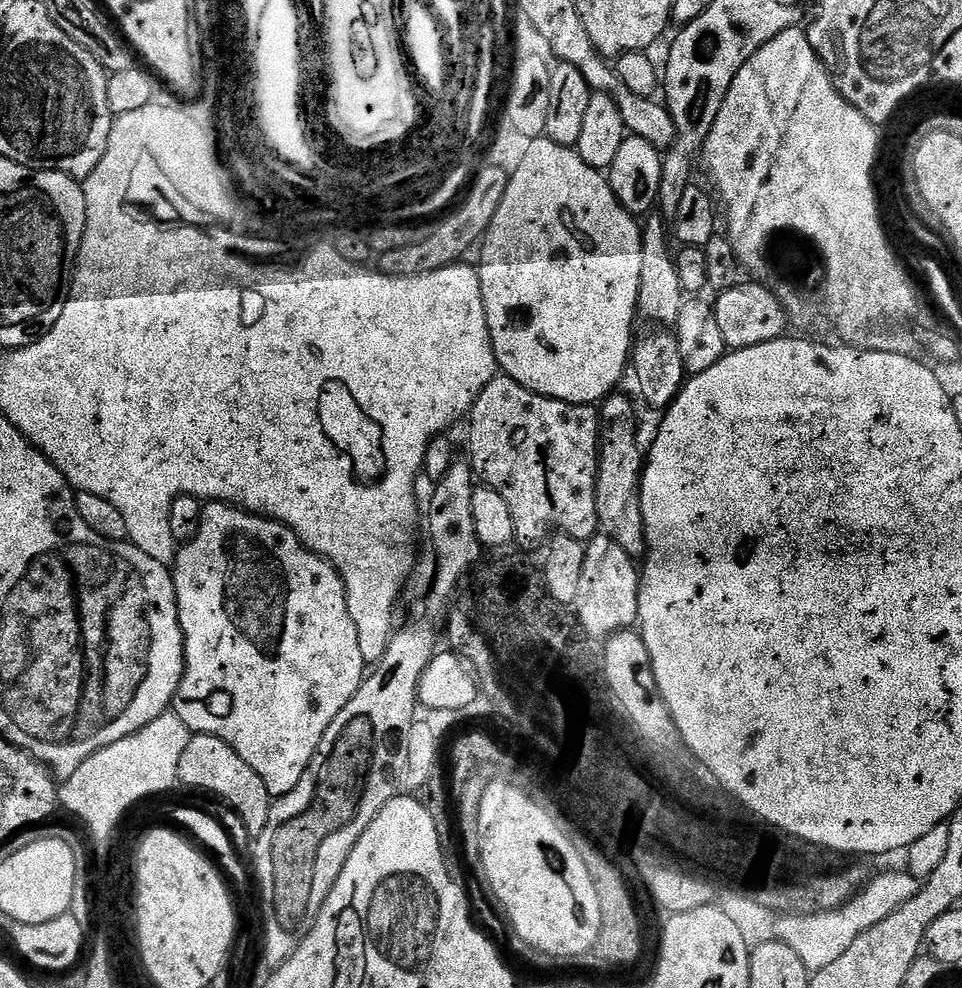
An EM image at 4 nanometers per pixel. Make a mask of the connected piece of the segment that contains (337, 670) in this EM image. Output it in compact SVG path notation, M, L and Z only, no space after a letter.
M208 502L203 505L203 512L201 514L200 529L197 532L197 536L188 543L181 543L176 553L176 563L171 569L172 581L176 587L176 605L180 611L180 629L184 635L184 677L180 680L180 686L176 691L176 699L174 701L174 711L178 718L182 718L182 722L188 727L189 733L195 735L214 736L219 740L226 742L227 745L234 749L238 754L240 760L246 762L248 766L255 772L261 773L263 778L263 784L266 786L268 793L271 797L279 798L285 796L294 790L294 787L298 785L302 780L302 775L305 774L309 768L310 762L313 760L314 754L317 752L318 746L321 744L322 738L325 736L326 730L329 729L330 723L334 722L334 718L341 713L341 710L345 708L346 703L350 702L350 698L357 693L366 676L366 665L362 658L362 652L360 650L357 627L354 626L354 620L348 613L348 599L344 593L344 582L341 580L336 569L328 563L327 560L323 560L316 552L310 551L307 546L299 540L294 534L294 530L290 530L284 524L279 524L276 520L270 520L267 516L254 516L251 512L245 512L243 508L235 504L222 504L219 502Z

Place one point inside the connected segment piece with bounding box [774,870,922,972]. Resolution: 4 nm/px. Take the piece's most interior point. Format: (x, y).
(819, 939)

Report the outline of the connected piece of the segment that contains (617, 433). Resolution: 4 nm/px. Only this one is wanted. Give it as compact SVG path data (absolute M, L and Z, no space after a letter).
M620 395L609 396L598 412L603 424L600 430L600 473L596 476L596 522L599 531L614 538L626 554L640 558L648 550L640 501L640 478L646 460L636 437L636 408Z

